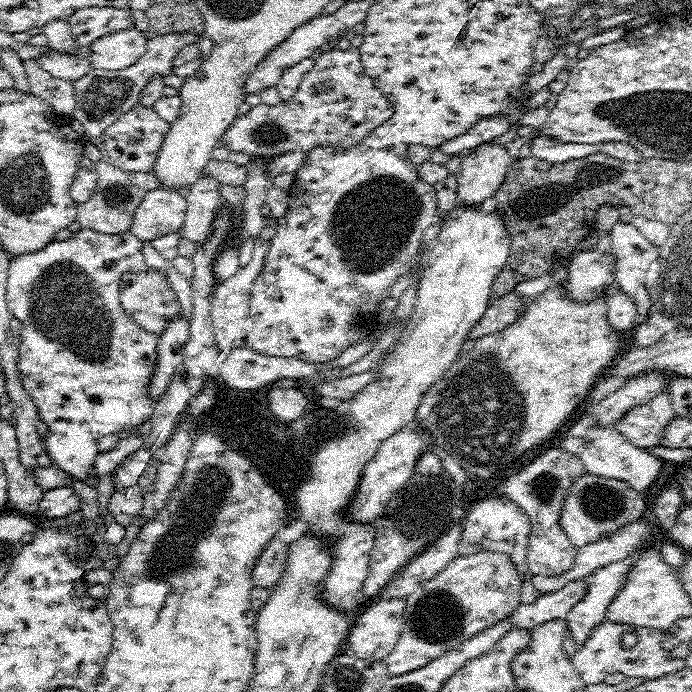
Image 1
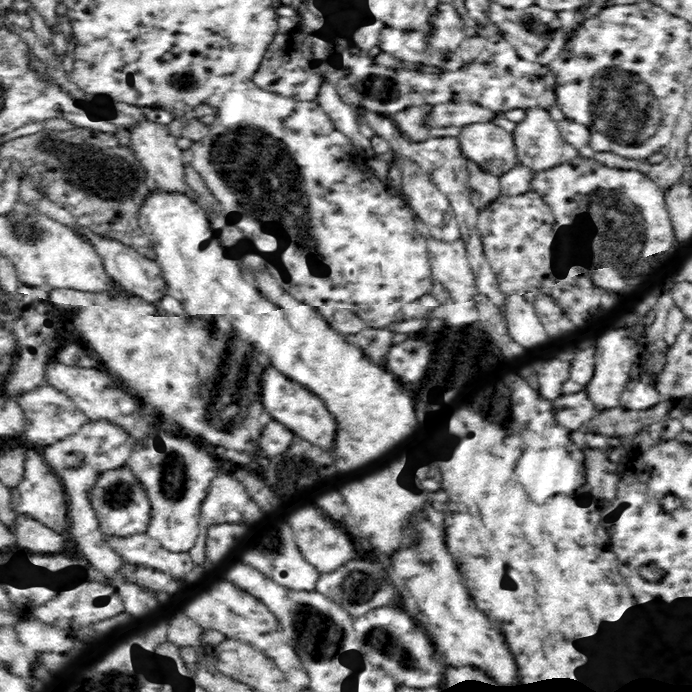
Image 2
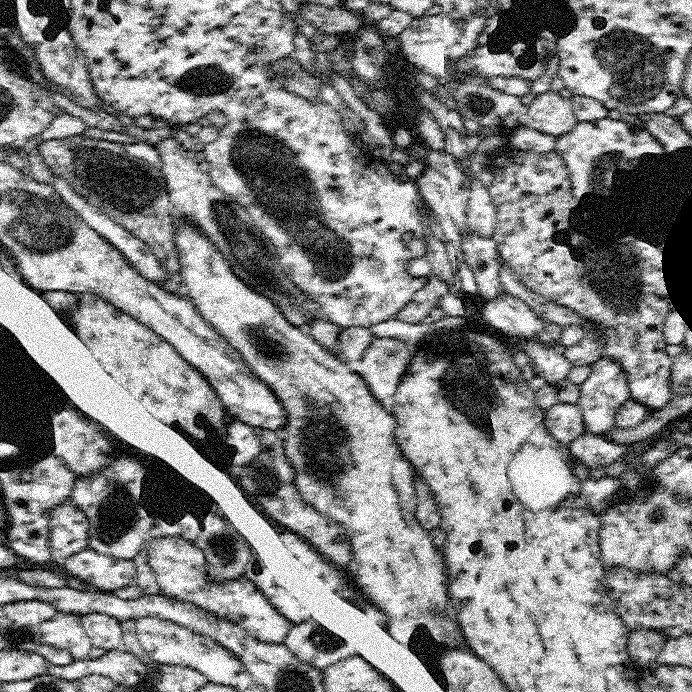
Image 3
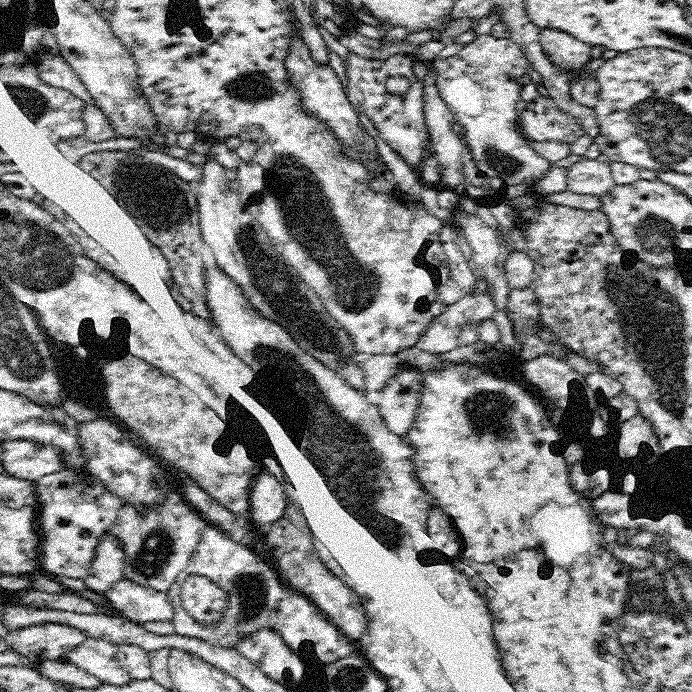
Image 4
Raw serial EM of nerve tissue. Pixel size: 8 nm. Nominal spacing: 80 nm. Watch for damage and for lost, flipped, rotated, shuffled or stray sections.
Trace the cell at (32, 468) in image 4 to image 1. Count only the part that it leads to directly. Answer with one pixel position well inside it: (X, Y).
(642, 425)

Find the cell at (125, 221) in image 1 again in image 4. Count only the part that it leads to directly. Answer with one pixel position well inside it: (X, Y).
(589, 177)

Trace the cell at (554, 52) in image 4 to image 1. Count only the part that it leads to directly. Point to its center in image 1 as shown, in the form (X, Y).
(117, 50)

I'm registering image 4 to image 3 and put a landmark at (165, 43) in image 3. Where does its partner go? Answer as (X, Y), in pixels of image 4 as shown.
(218, 46)

